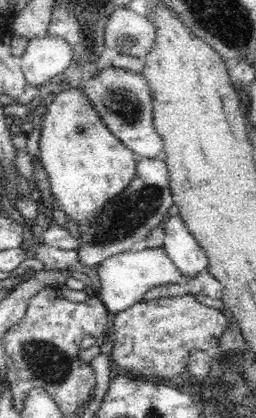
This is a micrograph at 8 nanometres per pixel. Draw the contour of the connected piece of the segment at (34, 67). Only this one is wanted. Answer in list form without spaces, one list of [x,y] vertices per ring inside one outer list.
[[[45,32],[27,41],[20,58],[26,84],[42,85],[73,64],[75,49],[65,36]]]

